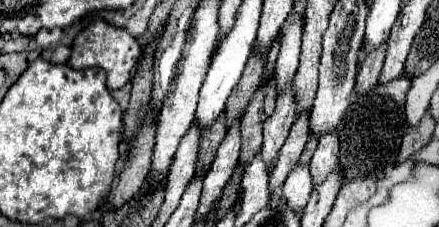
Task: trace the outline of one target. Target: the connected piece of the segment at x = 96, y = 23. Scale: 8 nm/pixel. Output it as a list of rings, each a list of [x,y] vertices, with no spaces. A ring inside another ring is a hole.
[[[94,19],[84,31],[80,31],[78,35],[78,53],[76,53],[76,39],[72,45],[72,55],[68,59],[68,65],[72,69],[88,69],[88,67],[102,67],[108,75],[108,89],[120,89],[130,81],[130,73],[134,71],[138,57],[140,57],[140,43],[138,39],[134,39],[126,29],[118,29],[108,25],[104,19]]]

